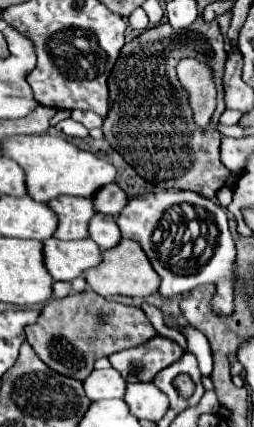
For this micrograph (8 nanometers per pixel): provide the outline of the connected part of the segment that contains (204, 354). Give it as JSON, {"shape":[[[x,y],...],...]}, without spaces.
{"shape":[[[185,326],[181,328],[181,332],[185,334],[187,342],[189,342],[189,350],[197,356],[199,360],[199,368],[201,368],[201,374],[209,376],[211,374],[211,368],[213,368],[213,358],[211,358],[211,348],[209,344],[205,342],[205,336],[201,336],[201,332],[193,330],[191,326]]]}

